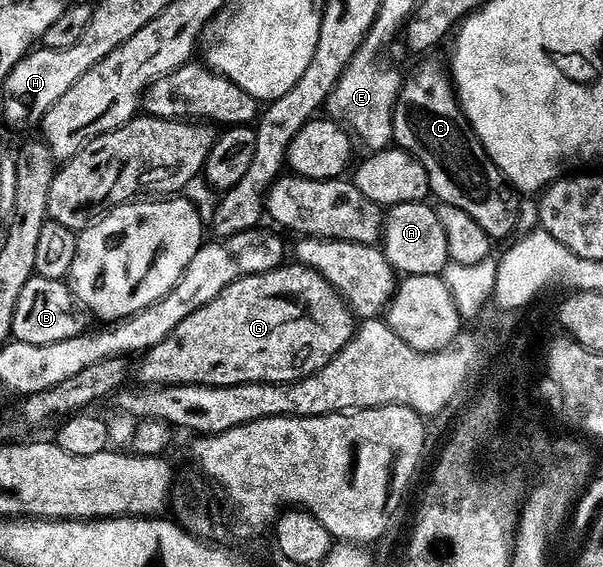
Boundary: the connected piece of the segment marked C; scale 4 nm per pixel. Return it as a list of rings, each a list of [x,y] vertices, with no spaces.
[[[422,63],[415,69],[414,75],[405,76],[402,92],[398,95],[398,103],[394,106],[394,143],[403,151],[407,151],[430,174],[430,190],[433,198],[439,204],[456,209],[464,209],[484,233],[488,233],[491,241],[506,239],[513,232],[517,232],[519,200],[516,192],[506,178],[502,176],[502,170],[490,160],[484,145],[474,136],[474,130],[466,121],[466,115],[458,106],[458,97],[454,90],[454,84],[447,72],[438,63]]]

